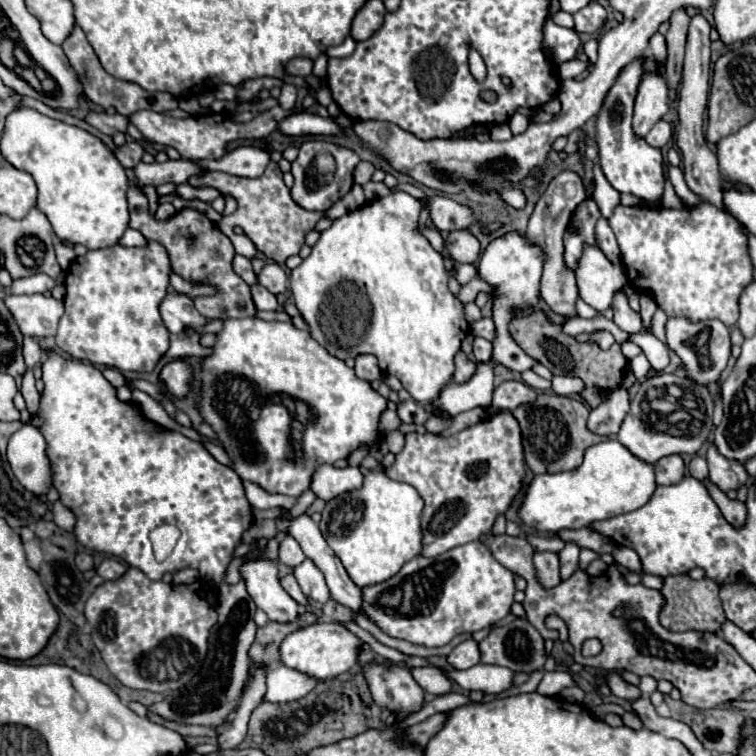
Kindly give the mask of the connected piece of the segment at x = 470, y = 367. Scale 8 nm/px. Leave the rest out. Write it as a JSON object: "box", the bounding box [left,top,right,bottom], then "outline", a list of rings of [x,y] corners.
{"box":[453,350,475,382],"outline":[[[459,350],[457,356],[455,356],[455,376],[453,376],[453,380],[455,382],[465,382],[465,380],[471,378],[473,372],[475,372],[475,362],[471,362],[465,356],[465,352]]]}

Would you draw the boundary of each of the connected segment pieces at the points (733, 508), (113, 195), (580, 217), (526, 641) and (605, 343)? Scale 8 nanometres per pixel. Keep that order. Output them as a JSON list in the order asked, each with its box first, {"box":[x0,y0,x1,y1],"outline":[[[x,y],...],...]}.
[{"box":[705,482,747,528],"outline":[[[711,482],[705,484],[705,486],[707,486],[711,498],[715,500],[715,504],[719,506],[723,518],[725,518],[733,528],[743,528],[745,522],[747,522],[747,508],[745,508],[745,504],[739,502],[739,500],[729,500],[729,498],[727,498],[717,486],[713,486]]]},{"box":[1,108,129,250],"outline":[[[15,108],[5,120],[5,132],[1,138],[3,158],[33,176],[37,182],[37,208],[47,216],[53,226],[53,232],[67,244],[85,244],[89,250],[107,248],[117,244],[121,234],[127,228],[127,190],[129,180],[125,168],[113,156],[113,152],[93,134],[83,128],[69,126],[61,120],[53,120],[33,108]]]},{"box":[563,198,601,270],"outline":[[[593,198],[583,200],[575,208],[575,214],[571,214],[571,220],[563,236],[563,244],[565,244],[563,260],[567,268],[577,270],[579,258],[583,256],[583,246],[597,246],[595,224],[599,218],[601,218],[601,210]]]},{"box":[479,618,547,672],"outline":[[[523,618],[513,620],[505,626],[495,626],[489,630],[489,634],[479,642],[481,650],[481,662],[483,664],[497,664],[505,666],[513,672],[535,672],[543,670],[543,664],[547,660],[547,654],[543,650],[543,638],[541,634]]]},{"box":[575,330,615,350],"outline":[[[595,330],[595,332],[589,332],[589,334],[579,334],[575,336],[577,342],[595,342],[601,350],[609,350],[611,344],[615,342],[613,336],[607,332],[607,330]]]}]

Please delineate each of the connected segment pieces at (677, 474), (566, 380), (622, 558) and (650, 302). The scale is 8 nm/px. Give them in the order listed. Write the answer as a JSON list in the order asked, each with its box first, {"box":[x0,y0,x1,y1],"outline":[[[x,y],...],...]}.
[{"box":[655,454,685,486],"outline":[[[679,454],[665,456],[659,462],[655,462],[655,478],[661,486],[671,486],[675,482],[681,482],[685,478],[685,462]]]},{"box":[551,376,583,396],"outline":[[[553,376],[551,390],[559,396],[573,396],[583,390],[583,380],[571,378],[571,376]]]},{"box":[613,546,641,572],"outline":[[[615,546],[613,548],[613,558],[619,566],[625,566],[633,572],[639,572],[641,570],[641,562],[639,562],[639,556],[635,550],[627,548],[627,546]]]},{"box":[641,294,657,328],"outline":[[[641,294],[641,316],[643,316],[643,326],[645,326],[645,328],[651,324],[649,320],[653,318],[653,314],[655,314],[657,308],[657,302],[655,302],[651,296]]]}]

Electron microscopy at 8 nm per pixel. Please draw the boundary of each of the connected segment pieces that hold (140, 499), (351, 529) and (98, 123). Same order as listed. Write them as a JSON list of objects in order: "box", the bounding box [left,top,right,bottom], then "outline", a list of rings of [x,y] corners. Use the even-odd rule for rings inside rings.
[{"box":[41,350,253,584],"outline":[[[45,350],[41,368],[45,382],[45,392],[41,396],[41,434],[47,440],[47,456],[53,466],[53,486],[59,490],[61,502],[77,516],[77,540],[87,548],[123,558],[129,566],[141,568],[141,572],[151,580],[159,580],[165,572],[197,568],[201,578],[219,584],[225,566],[231,562],[231,552],[239,544],[243,530],[247,530],[253,520],[239,474],[219,464],[203,444],[189,440],[181,432],[159,430],[151,420],[145,420],[135,404],[119,402],[115,388],[93,364],[83,364],[71,358],[65,360],[57,352]],[[161,524],[177,526],[181,538],[171,556],[157,562],[153,558],[149,532]]]},{"box":[319,470,423,588],"outline":[[[371,470],[365,474],[363,486],[359,490],[341,494],[325,504],[319,530],[343,562],[351,580],[363,588],[389,580],[405,562],[421,554],[421,512],[423,498],[419,498],[419,492],[413,486],[387,478],[383,470]]]},{"box":[87,112,129,136],"outline":[[[91,112],[91,114],[87,116],[87,122],[89,122],[91,126],[95,126],[97,130],[101,130],[103,134],[109,134],[109,136],[113,136],[113,134],[117,134],[117,132],[127,134],[127,126],[129,126],[127,116],[121,116],[121,114],[109,116],[109,114],[105,114],[105,112]]]}]

